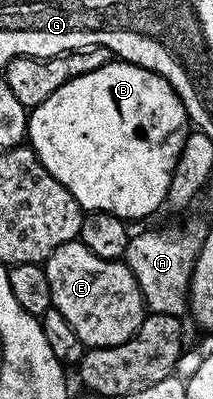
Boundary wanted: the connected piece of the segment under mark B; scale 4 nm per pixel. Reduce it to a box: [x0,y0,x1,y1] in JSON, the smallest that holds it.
[26,60,188,220]

